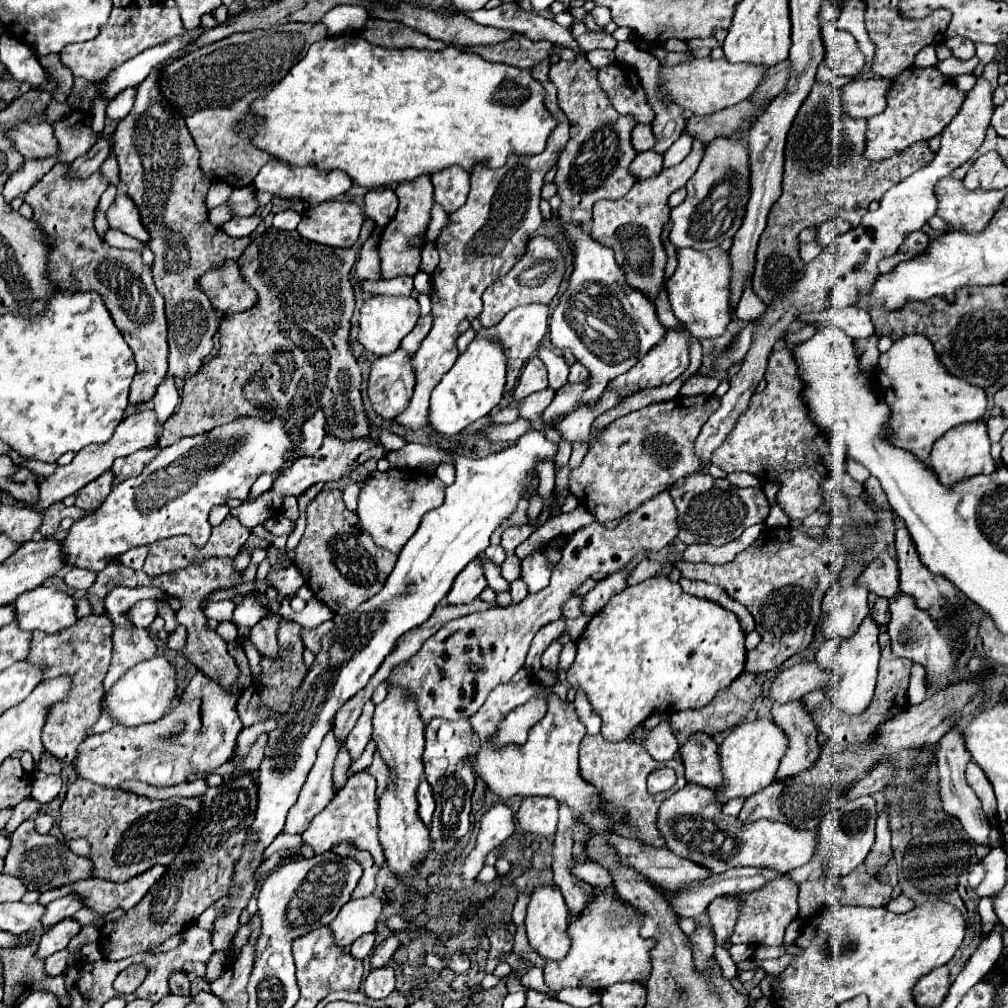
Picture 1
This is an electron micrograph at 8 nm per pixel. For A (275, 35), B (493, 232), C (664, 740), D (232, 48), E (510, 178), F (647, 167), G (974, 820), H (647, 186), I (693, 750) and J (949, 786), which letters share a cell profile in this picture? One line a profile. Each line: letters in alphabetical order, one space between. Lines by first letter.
A D
B E
C
F
G J
H
I

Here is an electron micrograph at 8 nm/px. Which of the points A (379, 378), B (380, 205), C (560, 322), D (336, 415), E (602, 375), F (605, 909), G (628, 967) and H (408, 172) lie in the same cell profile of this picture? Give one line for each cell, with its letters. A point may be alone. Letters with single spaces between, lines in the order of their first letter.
A
B
C E
D
F G
H

